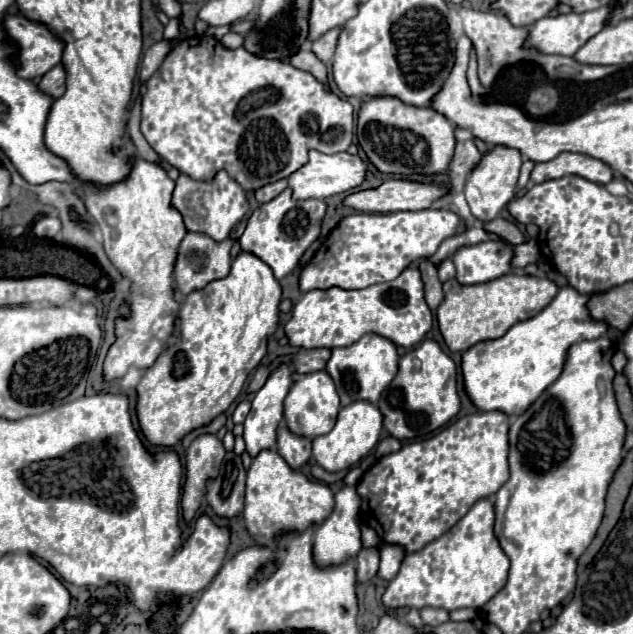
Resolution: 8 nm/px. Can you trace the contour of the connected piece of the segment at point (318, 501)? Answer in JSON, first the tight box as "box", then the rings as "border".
{"box":[244,450,334,540],"border":[[[262,450],[252,458],[246,478],[244,494],[244,522],[250,534],[260,534],[272,540],[276,534],[286,530],[302,532],[312,524],[320,524],[334,508],[334,494],[326,484],[308,480],[302,472],[292,470],[286,460],[274,450]]]}

